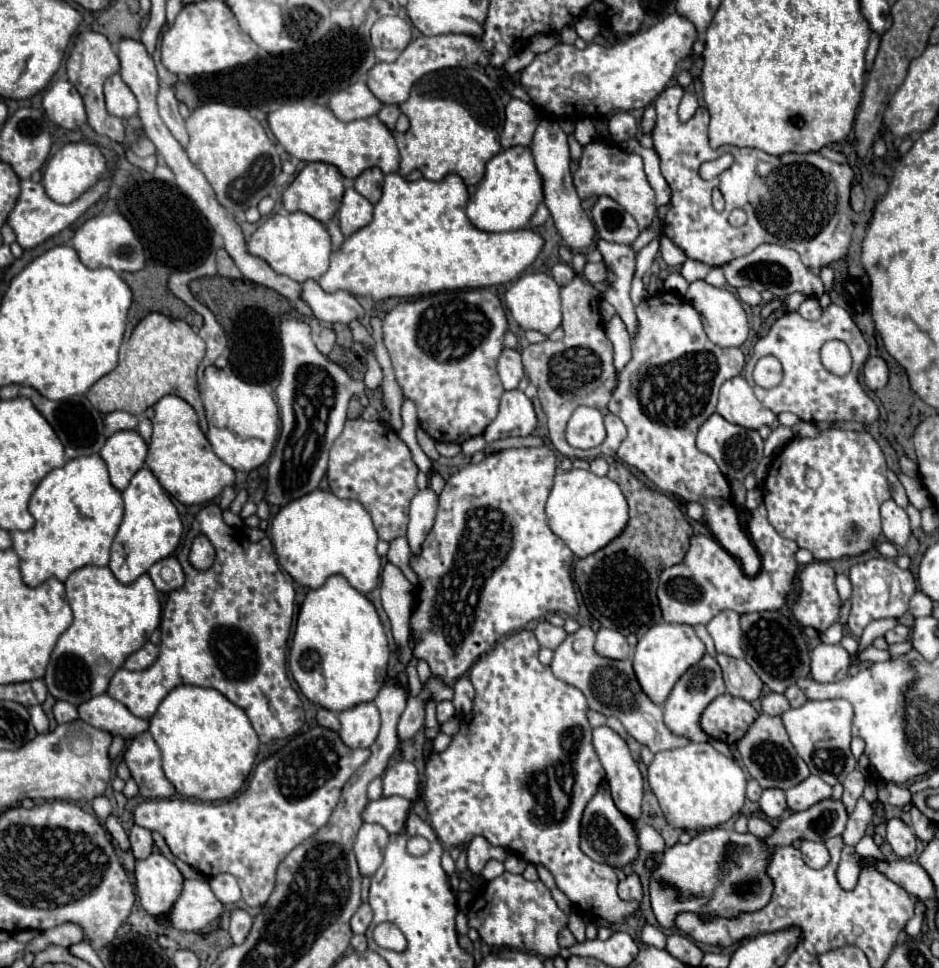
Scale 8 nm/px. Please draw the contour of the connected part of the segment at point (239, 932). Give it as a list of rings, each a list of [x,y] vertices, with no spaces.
[[[237,908],[237,910],[231,912],[229,934],[231,934],[231,938],[233,938],[233,944],[243,944],[243,942],[245,942],[247,934],[249,934],[249,930],[251,930],[251,924],[253,924],[253,918],[251,918],[245,910]]]

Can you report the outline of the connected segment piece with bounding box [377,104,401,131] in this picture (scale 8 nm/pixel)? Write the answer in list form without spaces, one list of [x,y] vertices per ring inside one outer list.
[[[384,104],[381,109],[395,109],[392,111],[386,111],[380,114],[377,114],[379,119],[391,130],[395,130],[396,122],[401,115],[401,112],[398,110],[399,107],[396,105],[386,105]]]

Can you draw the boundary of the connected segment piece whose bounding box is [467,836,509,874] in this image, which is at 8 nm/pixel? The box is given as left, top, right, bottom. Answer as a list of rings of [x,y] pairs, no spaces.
[[[475,836],[467,848],[467,864],[469,864],[469,870],[473,874],[481,874],[483,866],[489,862],[489,860],[505,860],[507,858],[507,850],[505,848],[495,848],[491,846],[485,838],[481,836]]]

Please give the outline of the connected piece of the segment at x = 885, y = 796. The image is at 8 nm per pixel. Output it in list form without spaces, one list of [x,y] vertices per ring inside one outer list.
[[[893,783],[881,785],[878,789],[878,800],[885,805],[901,808],[905,804],[911,802],[911,796],[907,788]]]

